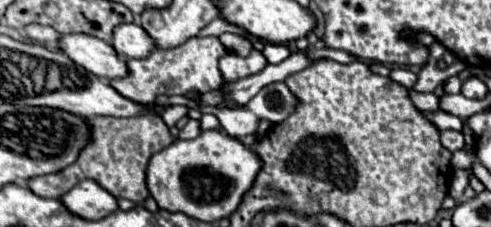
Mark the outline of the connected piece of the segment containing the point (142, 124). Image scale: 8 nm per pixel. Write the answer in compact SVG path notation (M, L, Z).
M157 112L153 114L139 114L137 118L113 118L113 116L101 116L101 118L87 118L85 124L91 132L89 146L81 148L81 154L73 166L67 166L65 170L59 170L57 174L45 174L35 176L27 184L29 188L43 198L61 198L65 192L69 192L75 184L81 180L95 180L101 184L107 192L111 192L115 198L127 198L135 204L143 204L143 200L149 196L145 186L145 168L149 158L163 150L165 146L173 144L177 138L169 132L165 122Z

